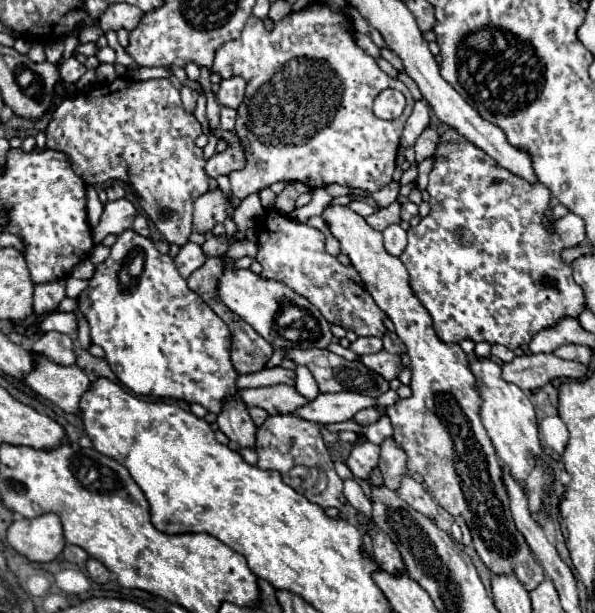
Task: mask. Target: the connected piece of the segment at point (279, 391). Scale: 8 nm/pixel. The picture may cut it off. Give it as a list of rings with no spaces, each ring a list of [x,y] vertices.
[[[288,385],[244,389],[240,397],[248,407],[260,407],[268,415],[292,415],[296,409],[310,403],[294,387],[288,387]]]

